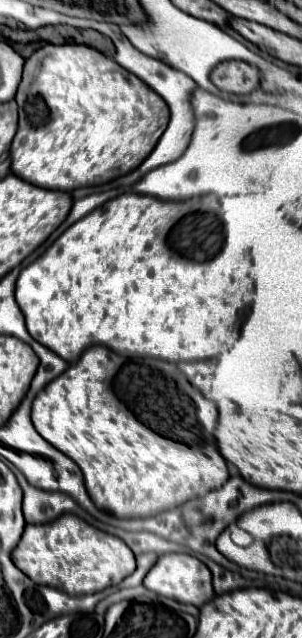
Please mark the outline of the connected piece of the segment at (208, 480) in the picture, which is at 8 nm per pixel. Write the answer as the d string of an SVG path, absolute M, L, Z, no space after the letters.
M101 345L89 347L75 365L71 365L63 375L59 375L55 381L51 381L35 397L33 411L31 411L31 421L37 429L37 433L45 441L49 441L55 449L65 453L67 457L71 457L79 465L79 469L83 471L83 477L85 477L87 493L93 499L93 503L97 505L97 509L107 511L115 517L151 517L151 515L157 515L161 511L181 507L183 503L187 503L187 501L191 501L199 495L205 495L207 491L217 491L229 479L227 463L219 455L217 443L215 443L215 437L213 437L213 431L215 431L215 425L217 425L217 407L215 407L215 403L205 399L201 395L201 391L195 389L187 381L187 377L179 371L179 367L175 363L169 363L169 361L163 361L163 359L129 359L129 357L123 357L123 355L113 355L107 347L101 347Z

